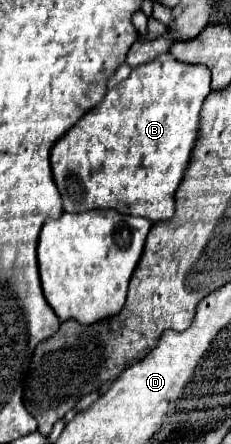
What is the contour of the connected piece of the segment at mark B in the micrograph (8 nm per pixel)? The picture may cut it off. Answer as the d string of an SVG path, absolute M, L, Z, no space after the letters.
M163 53L131 71L119 85L107 91L105 99L85 113L51 151L53 181L63 197L67 213L89 209L115 209L125 215L145 217L153 223L165 221L175 213L175 189L187 169L191 149L197 141L199 111L211 91L211 71L205 65L187 65L171 53Z

